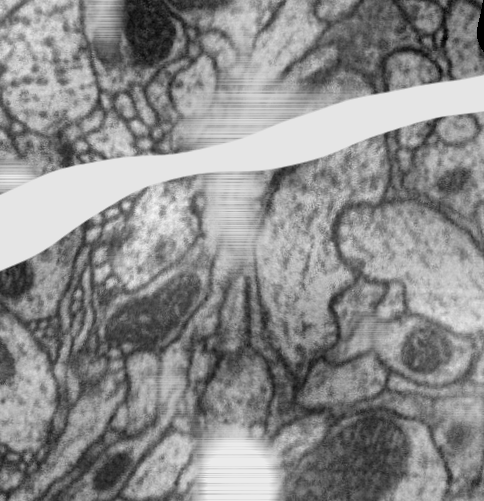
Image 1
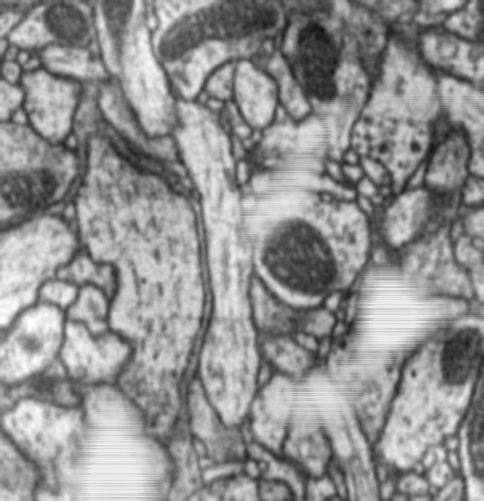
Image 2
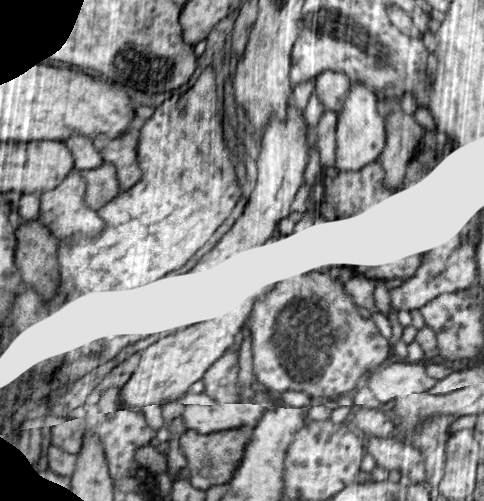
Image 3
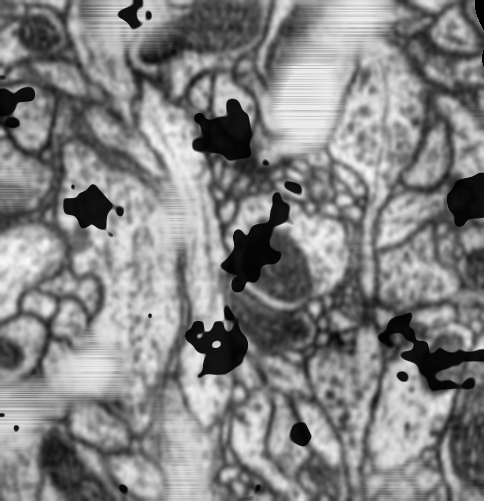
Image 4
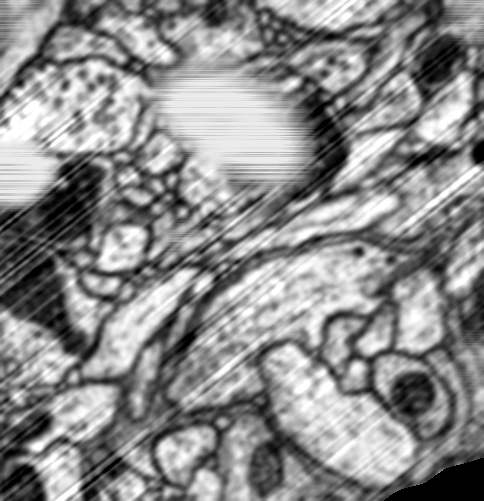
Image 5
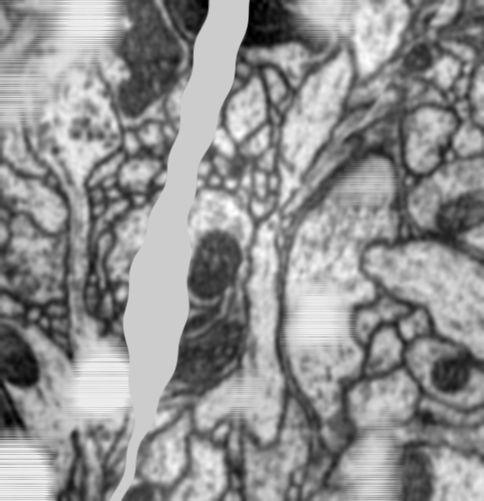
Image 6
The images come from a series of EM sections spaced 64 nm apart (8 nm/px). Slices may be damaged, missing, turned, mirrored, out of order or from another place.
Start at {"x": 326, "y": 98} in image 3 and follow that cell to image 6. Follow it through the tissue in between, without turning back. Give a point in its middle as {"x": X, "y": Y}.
{"x": 274, "y": 83}

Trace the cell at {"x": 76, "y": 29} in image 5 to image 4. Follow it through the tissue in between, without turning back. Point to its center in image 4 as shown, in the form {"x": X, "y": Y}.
{"x": 433, "y": 163}

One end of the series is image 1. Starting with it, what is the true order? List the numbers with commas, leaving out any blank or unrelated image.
1, 5, 6, 4, 2, 3

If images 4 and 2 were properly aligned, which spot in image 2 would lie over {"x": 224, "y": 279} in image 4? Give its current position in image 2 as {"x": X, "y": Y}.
{"x": 244, "y": 268}

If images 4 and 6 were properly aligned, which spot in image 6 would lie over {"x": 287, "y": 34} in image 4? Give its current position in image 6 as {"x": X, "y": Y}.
{"x": 153, "y": 23}

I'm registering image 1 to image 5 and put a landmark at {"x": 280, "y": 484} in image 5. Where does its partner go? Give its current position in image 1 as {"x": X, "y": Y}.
{"x": 472, "y": 192}

